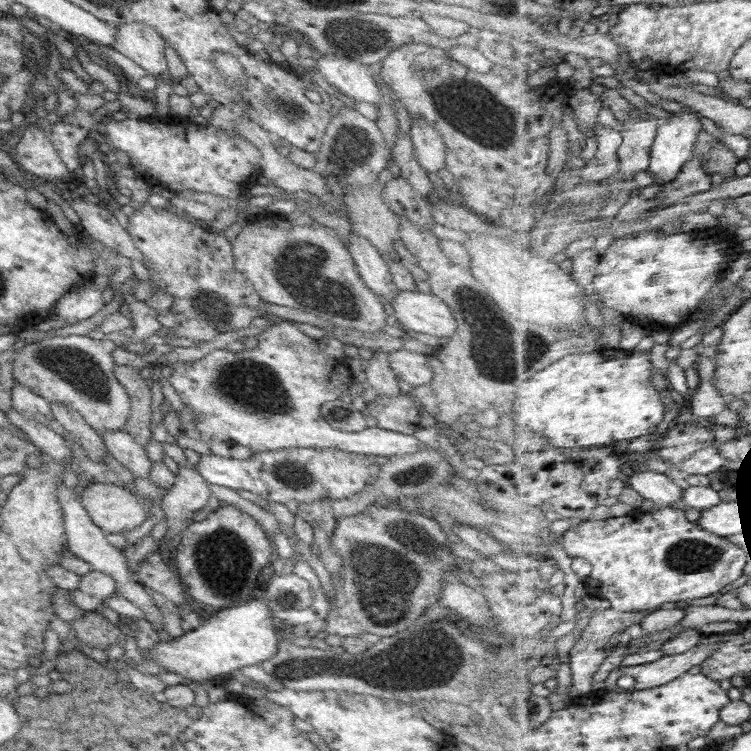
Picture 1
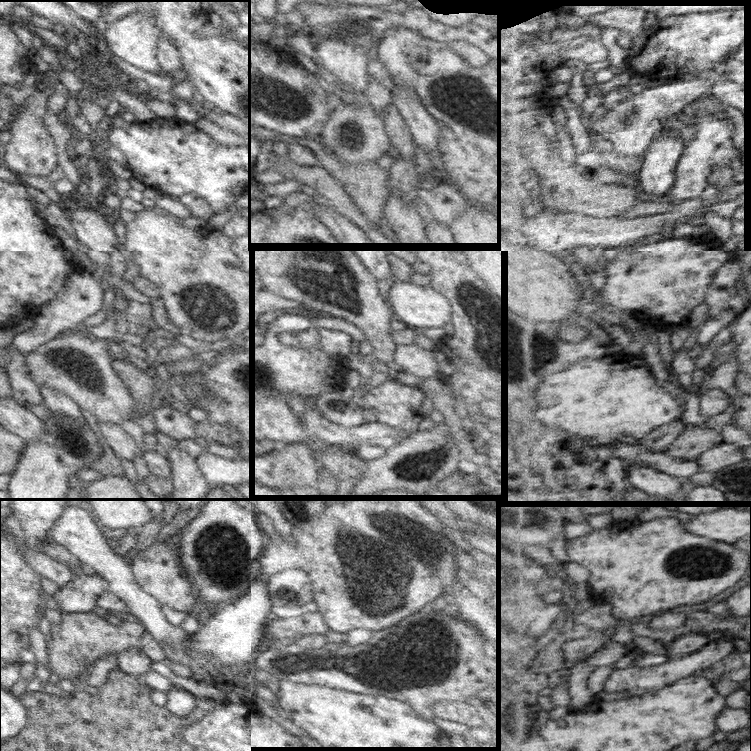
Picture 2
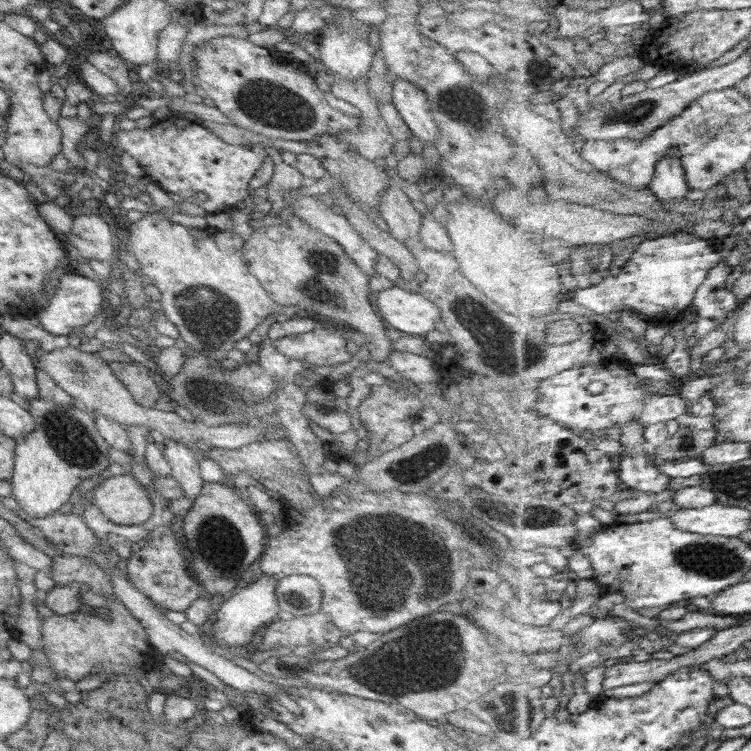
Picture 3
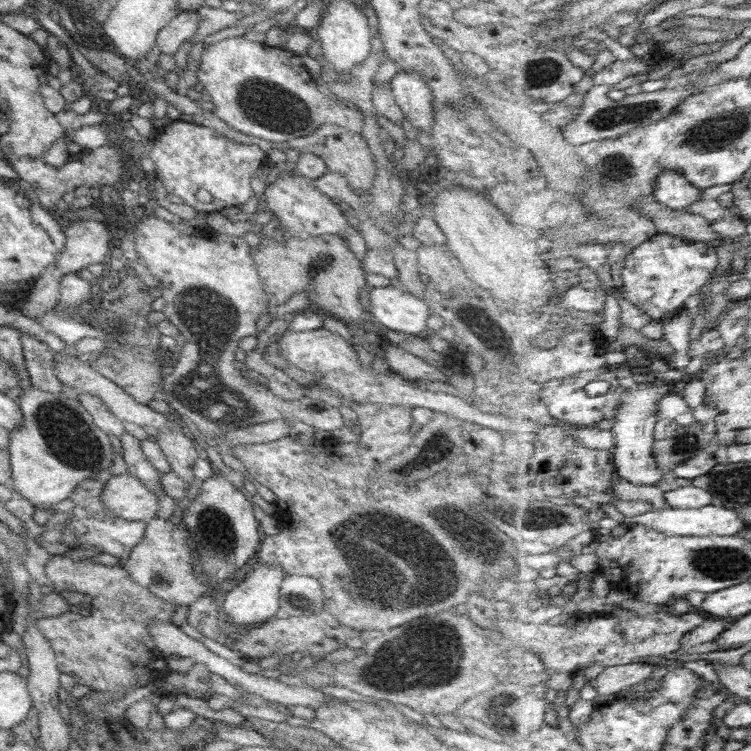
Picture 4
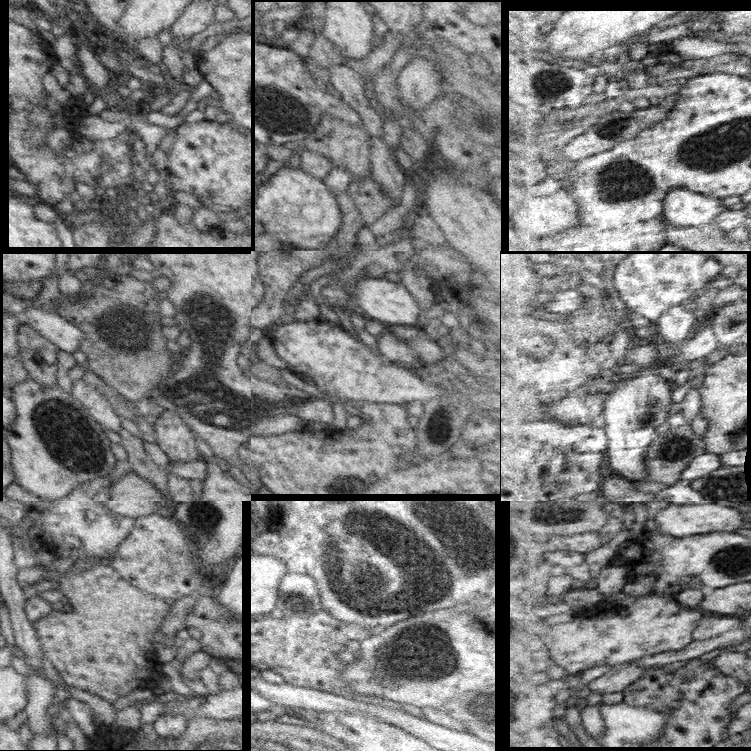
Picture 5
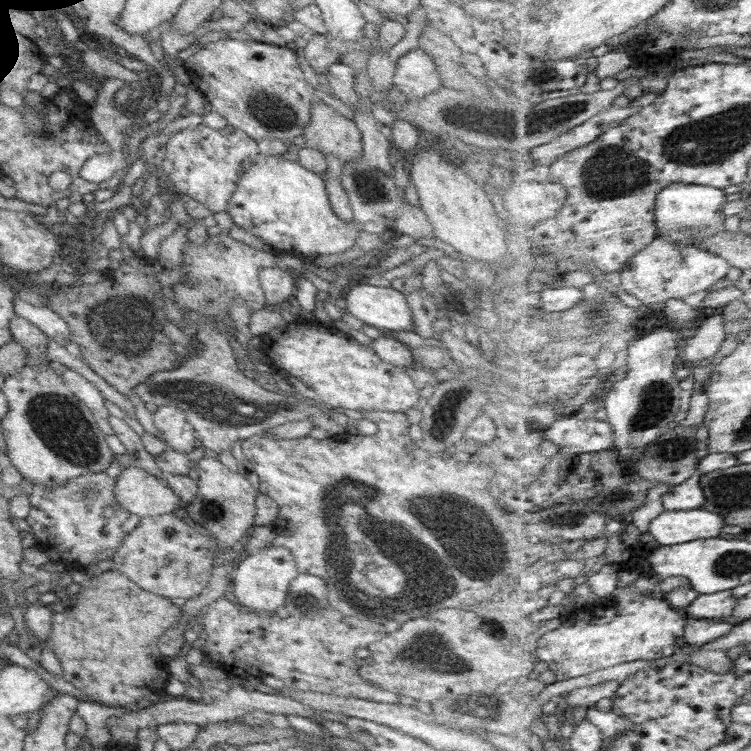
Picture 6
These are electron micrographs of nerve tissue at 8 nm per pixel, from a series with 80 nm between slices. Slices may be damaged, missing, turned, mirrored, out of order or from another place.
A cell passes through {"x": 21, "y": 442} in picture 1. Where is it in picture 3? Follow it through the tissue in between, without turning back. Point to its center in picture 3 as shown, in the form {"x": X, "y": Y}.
{"x": 0, "y": 464}

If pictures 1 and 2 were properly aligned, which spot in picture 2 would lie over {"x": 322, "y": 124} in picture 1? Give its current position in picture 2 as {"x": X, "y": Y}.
{"x": 318, "y": 116}

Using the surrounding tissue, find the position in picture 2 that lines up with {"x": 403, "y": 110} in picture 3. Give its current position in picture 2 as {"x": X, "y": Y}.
{"x": 399, "y": 102}

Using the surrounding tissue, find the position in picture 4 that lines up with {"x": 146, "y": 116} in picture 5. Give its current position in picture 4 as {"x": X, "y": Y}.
{"x": 138, "y": 120}

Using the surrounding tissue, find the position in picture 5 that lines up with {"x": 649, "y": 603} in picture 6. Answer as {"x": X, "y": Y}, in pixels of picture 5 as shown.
{"x": 658, "y": 599}

